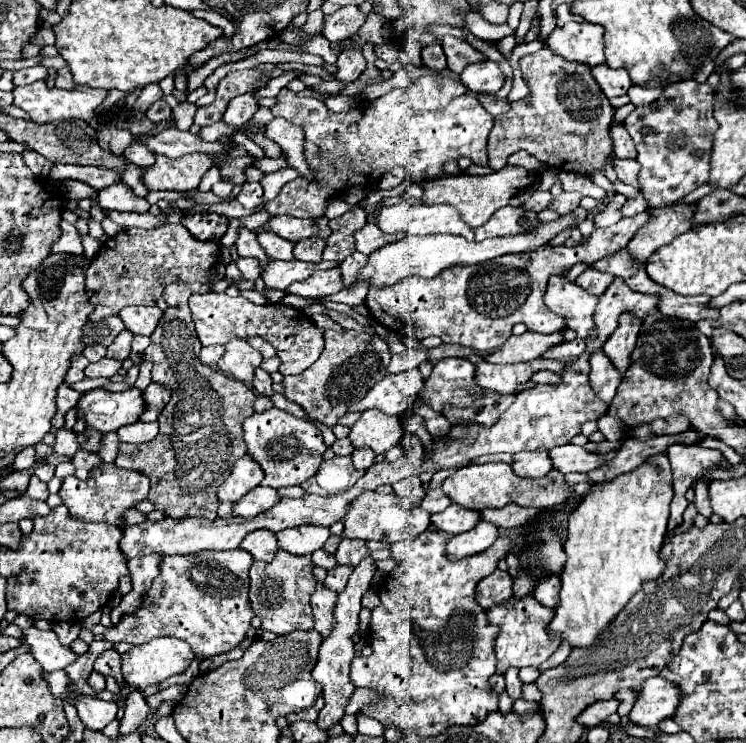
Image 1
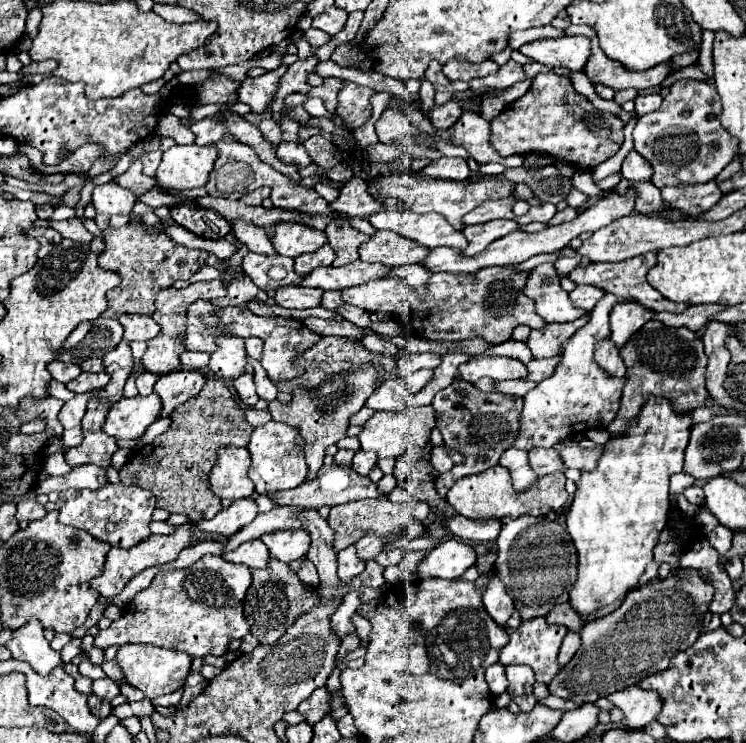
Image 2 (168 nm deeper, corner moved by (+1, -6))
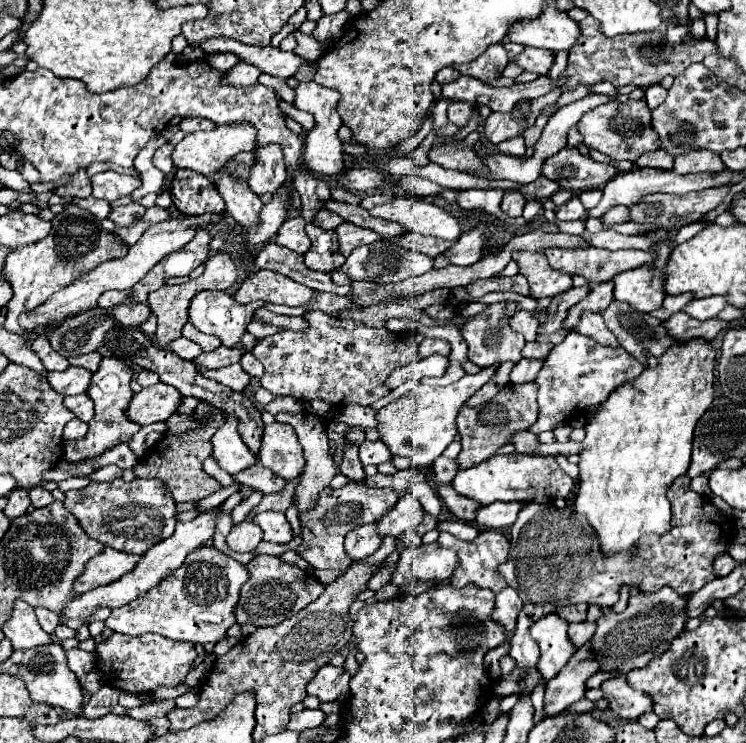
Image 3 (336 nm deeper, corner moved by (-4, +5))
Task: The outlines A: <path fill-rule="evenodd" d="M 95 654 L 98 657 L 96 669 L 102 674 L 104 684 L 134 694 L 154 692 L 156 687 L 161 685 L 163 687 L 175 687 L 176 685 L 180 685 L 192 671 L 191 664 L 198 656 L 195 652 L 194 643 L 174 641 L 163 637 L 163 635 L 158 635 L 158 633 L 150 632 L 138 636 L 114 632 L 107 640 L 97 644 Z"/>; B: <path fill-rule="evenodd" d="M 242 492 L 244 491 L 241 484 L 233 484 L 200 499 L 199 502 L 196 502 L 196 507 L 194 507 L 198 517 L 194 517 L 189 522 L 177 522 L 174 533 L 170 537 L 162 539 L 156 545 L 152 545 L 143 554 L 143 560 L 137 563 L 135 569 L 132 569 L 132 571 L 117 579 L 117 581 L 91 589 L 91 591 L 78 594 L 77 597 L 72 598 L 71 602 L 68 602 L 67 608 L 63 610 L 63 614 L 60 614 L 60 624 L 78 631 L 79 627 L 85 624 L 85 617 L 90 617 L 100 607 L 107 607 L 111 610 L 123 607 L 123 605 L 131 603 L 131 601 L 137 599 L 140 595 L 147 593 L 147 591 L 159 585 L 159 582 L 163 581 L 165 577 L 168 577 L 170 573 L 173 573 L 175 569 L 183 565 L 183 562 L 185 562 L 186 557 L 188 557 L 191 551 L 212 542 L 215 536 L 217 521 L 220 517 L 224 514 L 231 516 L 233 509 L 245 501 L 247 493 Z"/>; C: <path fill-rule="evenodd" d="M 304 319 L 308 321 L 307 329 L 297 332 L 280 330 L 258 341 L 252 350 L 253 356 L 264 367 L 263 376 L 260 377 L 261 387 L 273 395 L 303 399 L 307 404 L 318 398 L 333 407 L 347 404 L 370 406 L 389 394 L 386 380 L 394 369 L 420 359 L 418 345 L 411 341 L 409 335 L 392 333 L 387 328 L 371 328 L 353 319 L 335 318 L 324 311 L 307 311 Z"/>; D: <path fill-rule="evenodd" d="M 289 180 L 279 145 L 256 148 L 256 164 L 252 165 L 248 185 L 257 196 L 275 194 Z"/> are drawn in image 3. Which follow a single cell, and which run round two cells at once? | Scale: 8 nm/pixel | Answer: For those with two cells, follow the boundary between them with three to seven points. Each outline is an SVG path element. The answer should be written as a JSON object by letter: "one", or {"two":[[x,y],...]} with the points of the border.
{"A":"one","B":{"two":[[242,489],[238,488],[220,504],[212,508],[203,509],[198,514]]},"C":"one","D":"one"}

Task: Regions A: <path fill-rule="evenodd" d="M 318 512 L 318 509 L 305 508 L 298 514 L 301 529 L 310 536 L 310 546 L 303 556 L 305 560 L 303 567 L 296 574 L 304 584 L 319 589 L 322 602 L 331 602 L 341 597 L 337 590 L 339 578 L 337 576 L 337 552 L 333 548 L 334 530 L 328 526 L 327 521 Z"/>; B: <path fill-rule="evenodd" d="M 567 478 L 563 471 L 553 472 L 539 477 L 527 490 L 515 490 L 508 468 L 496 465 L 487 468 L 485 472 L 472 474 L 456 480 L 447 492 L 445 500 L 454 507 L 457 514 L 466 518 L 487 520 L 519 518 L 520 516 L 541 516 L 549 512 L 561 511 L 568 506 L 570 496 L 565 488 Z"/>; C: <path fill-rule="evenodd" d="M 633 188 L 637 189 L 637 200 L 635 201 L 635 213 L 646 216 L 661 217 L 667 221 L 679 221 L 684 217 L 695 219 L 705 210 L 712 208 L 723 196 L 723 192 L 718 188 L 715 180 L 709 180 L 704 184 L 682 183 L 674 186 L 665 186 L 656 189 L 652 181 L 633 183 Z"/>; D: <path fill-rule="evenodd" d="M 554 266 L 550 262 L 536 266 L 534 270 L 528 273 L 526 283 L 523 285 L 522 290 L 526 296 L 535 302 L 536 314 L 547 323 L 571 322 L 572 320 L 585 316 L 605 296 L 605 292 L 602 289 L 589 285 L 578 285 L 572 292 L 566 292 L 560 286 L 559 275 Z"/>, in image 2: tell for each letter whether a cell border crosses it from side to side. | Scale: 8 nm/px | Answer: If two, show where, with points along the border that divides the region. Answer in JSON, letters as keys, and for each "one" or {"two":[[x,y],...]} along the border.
{"A":{"two":[[304,556],[317,571],[318,587]]},"B":"one","C":{"two":[[659,189],[661,197],[685,216]]},"D":{"two":[[569,293],[569,300],[576,307],[587,311]]}}

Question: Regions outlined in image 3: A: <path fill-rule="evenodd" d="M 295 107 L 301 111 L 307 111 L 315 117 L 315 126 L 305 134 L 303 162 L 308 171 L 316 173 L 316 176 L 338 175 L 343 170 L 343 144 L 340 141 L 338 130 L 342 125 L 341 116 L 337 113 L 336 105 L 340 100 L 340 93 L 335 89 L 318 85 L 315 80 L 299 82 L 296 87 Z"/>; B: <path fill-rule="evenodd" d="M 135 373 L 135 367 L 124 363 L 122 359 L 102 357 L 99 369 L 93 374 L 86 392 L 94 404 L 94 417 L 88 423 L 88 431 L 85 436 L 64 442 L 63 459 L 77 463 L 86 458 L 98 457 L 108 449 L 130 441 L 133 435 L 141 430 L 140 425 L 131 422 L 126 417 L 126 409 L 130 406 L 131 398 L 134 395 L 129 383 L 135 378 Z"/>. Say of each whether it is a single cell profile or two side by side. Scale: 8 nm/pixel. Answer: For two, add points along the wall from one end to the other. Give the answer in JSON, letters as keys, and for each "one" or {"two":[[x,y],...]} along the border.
{"A":"one","B":"one"}

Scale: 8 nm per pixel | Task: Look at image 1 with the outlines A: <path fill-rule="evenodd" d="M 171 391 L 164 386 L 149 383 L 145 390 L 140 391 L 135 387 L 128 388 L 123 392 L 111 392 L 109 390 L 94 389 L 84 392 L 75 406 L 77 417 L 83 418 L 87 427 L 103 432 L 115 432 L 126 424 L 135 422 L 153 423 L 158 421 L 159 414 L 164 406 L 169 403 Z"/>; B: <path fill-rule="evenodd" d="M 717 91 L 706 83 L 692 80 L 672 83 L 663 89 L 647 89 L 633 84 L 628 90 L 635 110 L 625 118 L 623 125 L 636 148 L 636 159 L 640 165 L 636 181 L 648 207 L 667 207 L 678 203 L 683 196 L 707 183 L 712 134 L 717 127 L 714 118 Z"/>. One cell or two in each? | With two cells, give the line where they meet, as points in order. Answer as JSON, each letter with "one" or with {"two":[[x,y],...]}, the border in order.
{"A":{"two":[[142,391],[141,396],[145,407],[138,416],[138,420]]},"B":{"two":[[662,89],[656,99],[650,103],[635,107]]}}

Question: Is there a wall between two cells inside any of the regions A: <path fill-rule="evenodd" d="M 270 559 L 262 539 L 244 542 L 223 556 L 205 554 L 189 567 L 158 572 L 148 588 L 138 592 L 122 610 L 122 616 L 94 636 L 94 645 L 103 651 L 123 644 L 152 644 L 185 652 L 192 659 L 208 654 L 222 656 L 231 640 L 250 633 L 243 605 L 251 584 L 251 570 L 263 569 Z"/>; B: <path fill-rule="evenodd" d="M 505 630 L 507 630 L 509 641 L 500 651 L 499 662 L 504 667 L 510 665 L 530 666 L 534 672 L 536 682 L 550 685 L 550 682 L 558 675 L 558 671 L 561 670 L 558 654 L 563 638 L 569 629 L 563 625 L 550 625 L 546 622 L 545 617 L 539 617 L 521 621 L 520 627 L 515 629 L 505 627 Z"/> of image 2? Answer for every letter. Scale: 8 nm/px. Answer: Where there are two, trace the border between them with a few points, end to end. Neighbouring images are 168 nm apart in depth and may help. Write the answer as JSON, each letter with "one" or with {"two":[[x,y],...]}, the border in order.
{"A":{"two":[[220,557],[234,564],[246,565],[251,569]]},"B":"one"}

